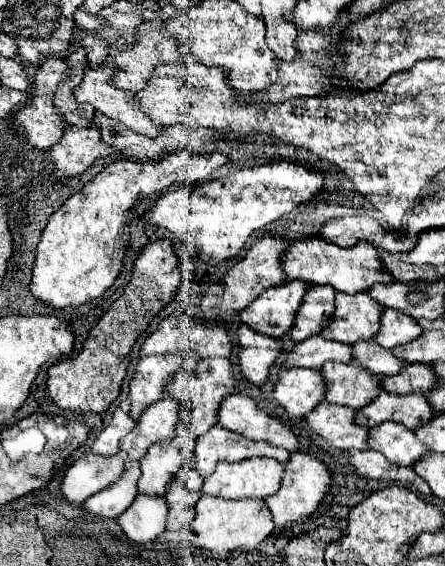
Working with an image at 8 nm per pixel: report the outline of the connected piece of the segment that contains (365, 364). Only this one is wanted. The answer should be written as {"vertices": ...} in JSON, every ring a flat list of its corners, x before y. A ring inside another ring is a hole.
{"vertices":[[360,340,356,344,352,344,352,362,356,362,358,366,370,370,372,374,398,374,398,370,404,366,400,358,394,358,390,354,390,350,378,346,372,340]]}

